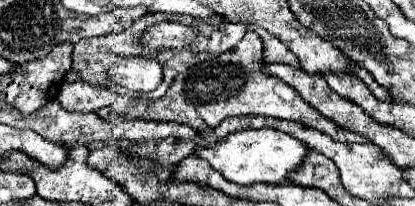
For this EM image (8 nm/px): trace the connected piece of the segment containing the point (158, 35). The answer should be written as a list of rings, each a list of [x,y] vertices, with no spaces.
[[[161,22],[147,28],[143,36],[143,44],[153,50],[183,47],[183,44],[191,44],[193,34],[195,30],[189,26],[181,26],[175,22]]]

